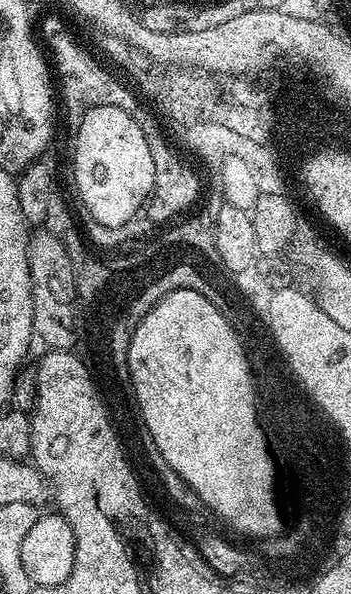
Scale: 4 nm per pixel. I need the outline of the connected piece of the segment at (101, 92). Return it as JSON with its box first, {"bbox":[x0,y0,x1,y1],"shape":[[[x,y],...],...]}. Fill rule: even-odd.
{"bbox":[39,16,139,122],"shape":[[[57,16],[47,17],[42,26],[40,23],[39,30],[42,36],[42,39],[45,41],[47,39],[46,47],[49,49],[51,47],[51,52],[55,55],[55,64],[59,67],[59,76],[57,72],[57,80],[63,83],[63,100],[67,103],[67,116],[72,122],[78,122],[83,119],[83,115],[89,110],[93,110],[97,106],[117,106],[117,110],[125,110],[125,114],[129,114],[134,120],[139,117],[139,108],[131,108],[131,104],[123,104],[123,100],[131,100],[135,97],[136,93],[132,89],[126,88],[117,77],[114,76],[111,72],[106,72],[77,41],[71,37],[71,34],[66,26],[66,24]]]}

